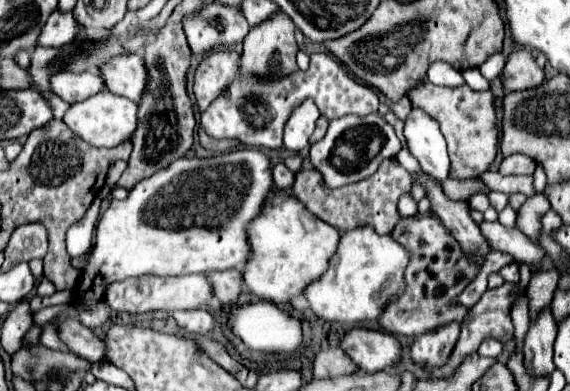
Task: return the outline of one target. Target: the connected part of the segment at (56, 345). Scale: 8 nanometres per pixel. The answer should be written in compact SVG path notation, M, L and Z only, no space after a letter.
M51 324L43 326L43 332L41 332L41 344L47 346L47 348L53 348L53 350L59 350L59 352L67 352L67 346L63 346L63 342L57 338L57 332L53 330Z

